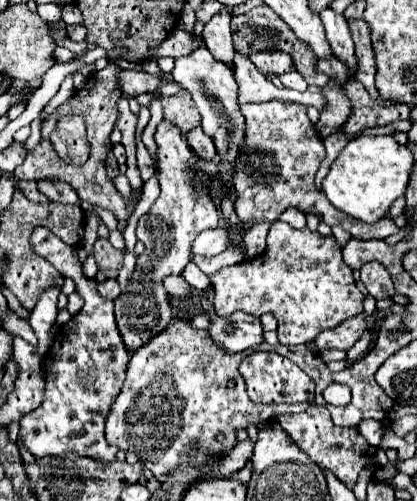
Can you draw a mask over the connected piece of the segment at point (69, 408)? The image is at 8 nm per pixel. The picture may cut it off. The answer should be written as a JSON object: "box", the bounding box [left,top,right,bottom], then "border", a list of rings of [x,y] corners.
{"box":[18,229,130,461],"border":[[[48,229],[34,231],[32,247],[38,255],[48,259],[60,275],[74,279],[76,291],[84,297],[84,307],[56,331],[56,337],[42,359],[46,367],[44,403],[34,413],[20,419],[18,439],[22,439],[24,449],[28,449],[34,457],[76,451],[100,461],[114,461],[118,449],[106,443],[104,423],[116,393],[120,393],[126,365],[130,361],[114,321],[114,303],[98,295],[96,281],[84,277],[76,247],[66,245]]]}

